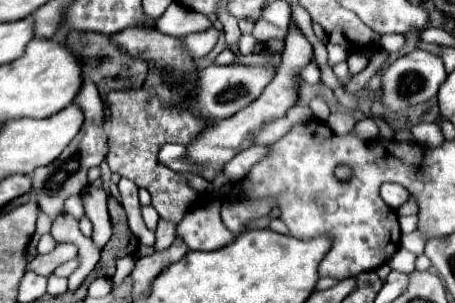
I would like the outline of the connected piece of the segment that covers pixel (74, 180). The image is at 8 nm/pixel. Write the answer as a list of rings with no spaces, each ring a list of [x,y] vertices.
[[[85,75],[83,77],[83,87],[75,99],[77,105],[83,107],[85,111],[85,123],[81,127],[81,131],[77,133],[77,137],[73,139],[73,143],[69,143],[69,147],[61,153],[59,159],[55,159],[53,163],[45,165],[45,167],[37,167],[33,171],[33,193],[39,205],[39,211],[45,213],[51,221],[63,213],[63,203],[65,199],[69,199],[71,195],[79,195],[83,187],[89,185],[87,181],[87,171],[91,167],[101,165],[101,161],[107,157],[109,153],[109,145],[107,145],[107,133],[103,129],[105,123],[105,111],[103,111],[103,101],[97,93],[97,87],[93,85],[93,81]]]

